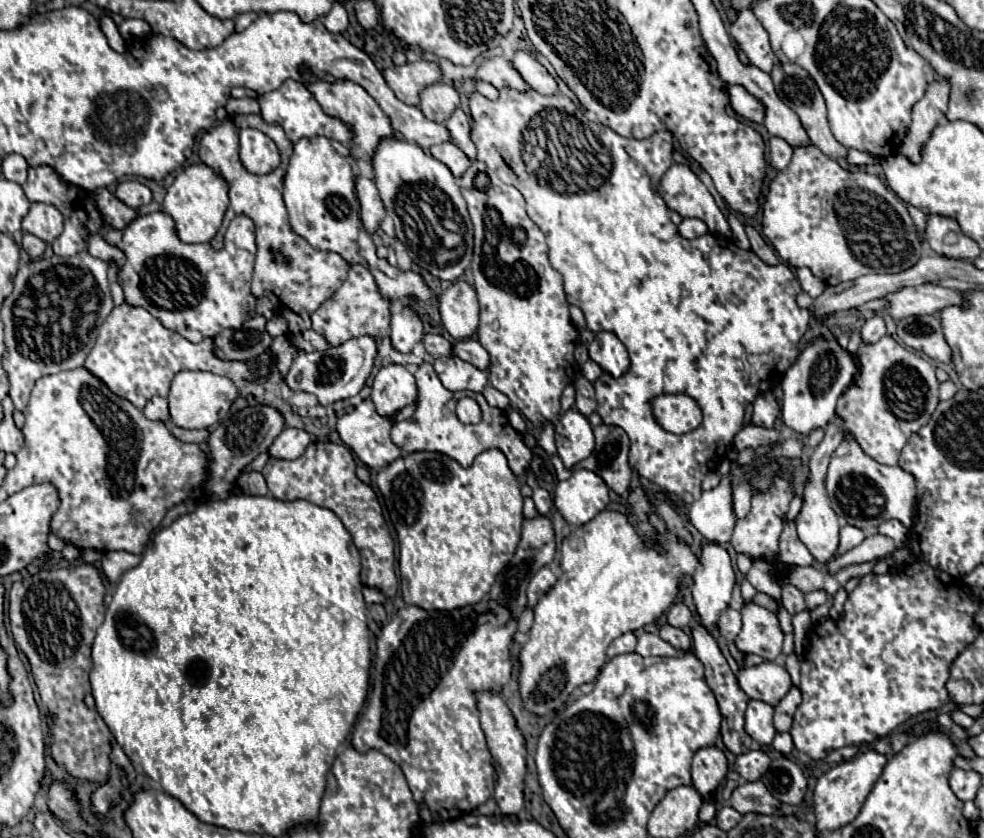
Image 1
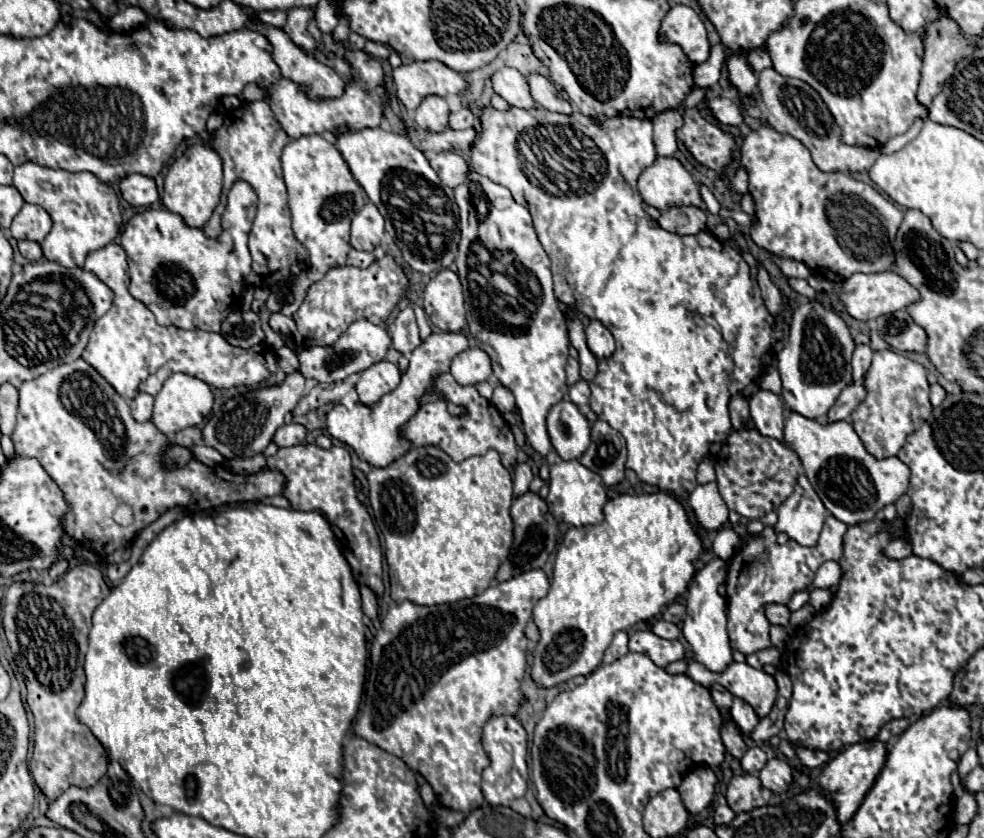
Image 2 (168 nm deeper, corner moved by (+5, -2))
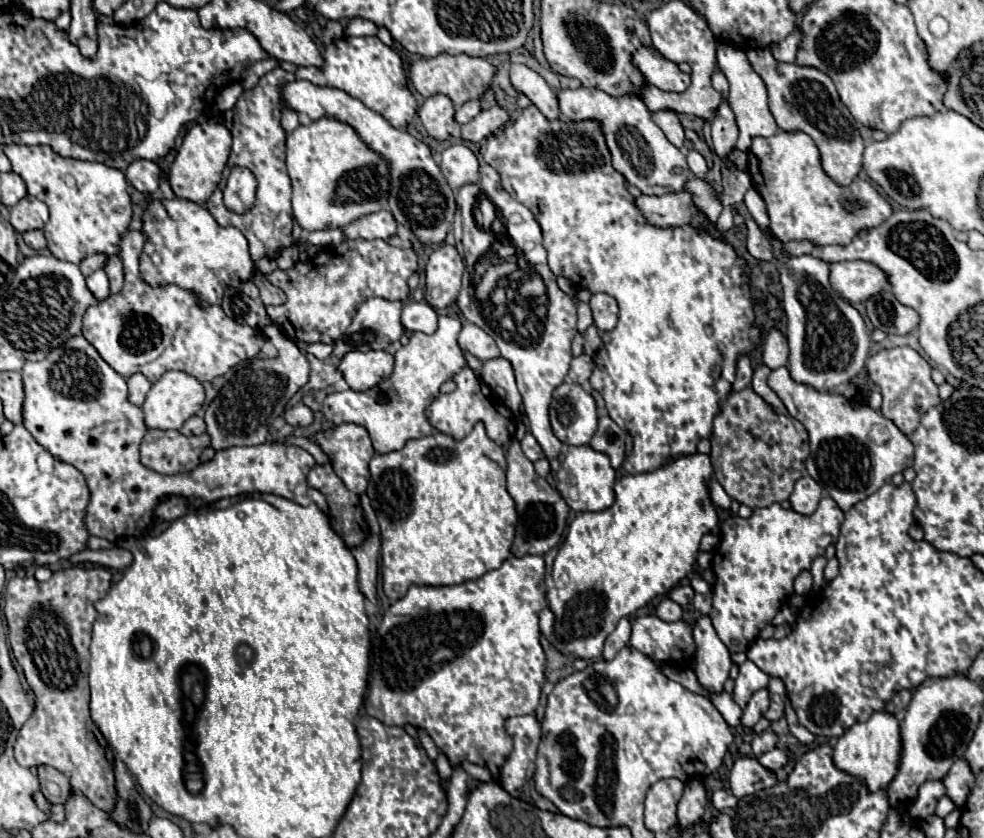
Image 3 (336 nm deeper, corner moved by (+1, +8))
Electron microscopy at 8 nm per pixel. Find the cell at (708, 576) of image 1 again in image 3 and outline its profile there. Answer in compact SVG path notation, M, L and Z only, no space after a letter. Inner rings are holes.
M708 615L696 619L694 641L696 641L694 673L700 687L710 693L722 693L732 661L726 645L718 639Z

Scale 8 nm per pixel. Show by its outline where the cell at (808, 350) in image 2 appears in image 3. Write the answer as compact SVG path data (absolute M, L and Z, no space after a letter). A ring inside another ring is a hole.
M786 255L780 267L780 283L784 293L782 307L788 317L786 339L790 345L792 379L818 391L830 391L856 377L868 359L872 341L860 313L830 287L828 263L812 255ZM790 273L800 275L800 279L792 279Z

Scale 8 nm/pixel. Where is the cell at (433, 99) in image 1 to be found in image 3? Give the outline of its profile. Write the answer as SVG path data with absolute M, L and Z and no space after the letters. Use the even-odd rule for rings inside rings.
M434 95L434 97L426 99L422 103L418 115L420 115L428 135L438 141L446 141L456 127L454 103L446 95Z

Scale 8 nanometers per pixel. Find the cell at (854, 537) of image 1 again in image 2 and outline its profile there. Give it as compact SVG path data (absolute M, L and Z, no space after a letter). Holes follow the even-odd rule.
M828 515L822 535L816 547L802 547L796 541L788 541L786 545L776 543L776 533L772 527L766 527L758 539L742 545L732 561L728 563L728 637L732 649L742 651L744 655L752 655L762 649L770 649L770 623L764 615L766 603L788 603L792 593L806 591L814 579L818 567L826 561L840 561L844 553L844 535L848 525Z

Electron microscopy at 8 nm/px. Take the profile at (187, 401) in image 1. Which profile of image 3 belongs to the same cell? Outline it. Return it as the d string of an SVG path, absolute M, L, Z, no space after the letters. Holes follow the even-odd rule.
M168 371L152 385L152 389L146 395L146 401L142 405L144 423L148 429L180 429L184 421L200 411L204 403L204 387L198 379L192 375L186 375L182 371Z

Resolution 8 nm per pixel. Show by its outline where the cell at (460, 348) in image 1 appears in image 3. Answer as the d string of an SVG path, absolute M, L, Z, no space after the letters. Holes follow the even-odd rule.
M448 315L438 319L438 329L432 335L412 333L408 345L402 345L394 355L394 371L384 379L378 389L368 391L336 391L326 395L322 401L322 413L334 425L356 423L362 425L372 439L378 453L390 453L404 447L406 441L432 435L434 427L426 417L426 407L438 397L438 389L444 381L452 379L464 365L466 359L458 345L458 333L462 323Z

